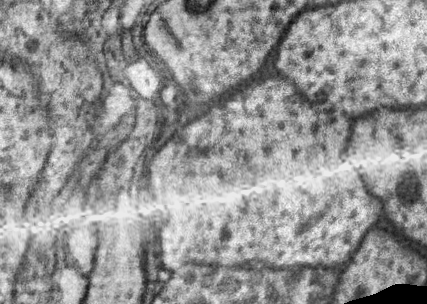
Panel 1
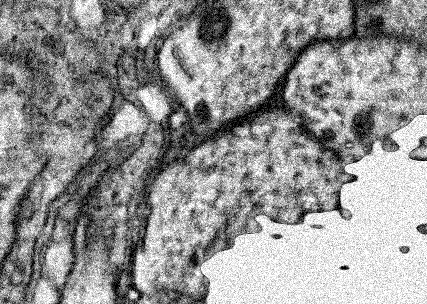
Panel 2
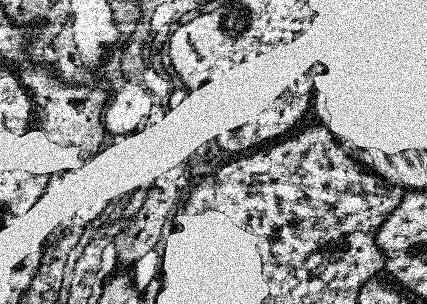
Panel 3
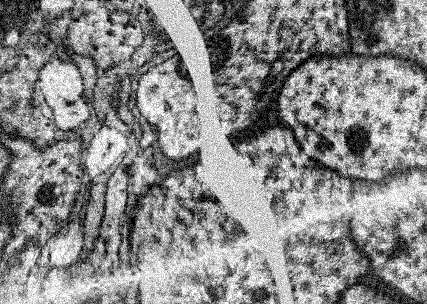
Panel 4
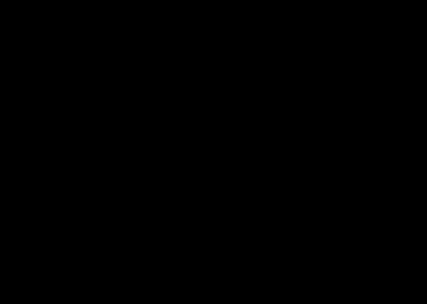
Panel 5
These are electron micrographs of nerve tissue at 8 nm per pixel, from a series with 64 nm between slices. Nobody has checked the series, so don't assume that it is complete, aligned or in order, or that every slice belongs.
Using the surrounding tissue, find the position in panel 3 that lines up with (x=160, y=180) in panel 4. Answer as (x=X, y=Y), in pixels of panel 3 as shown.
(x=215, y=173)

